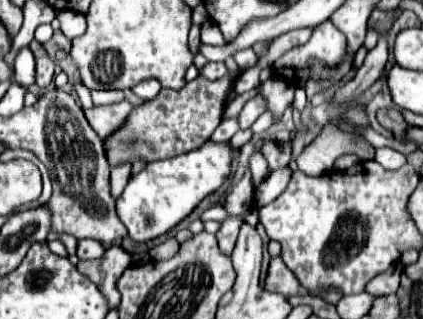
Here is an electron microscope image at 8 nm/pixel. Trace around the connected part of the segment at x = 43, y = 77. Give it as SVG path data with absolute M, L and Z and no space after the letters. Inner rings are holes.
M36 39L30 43L30 49L32 49L34 57L36 57L36 85L46 89L54 79L54 63L48 57L48 53L44 51L42 43L38 43Z

